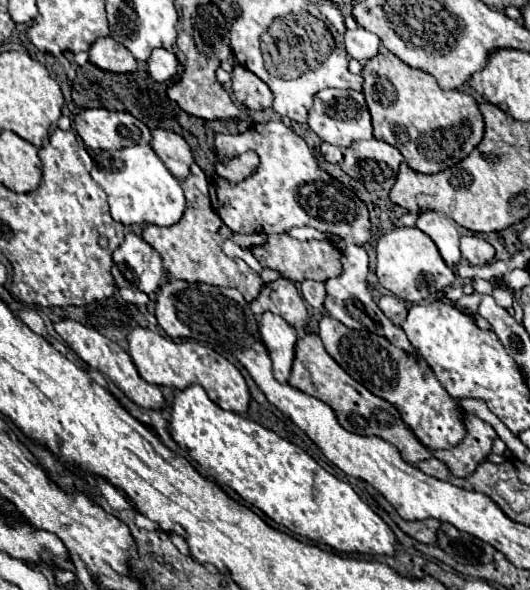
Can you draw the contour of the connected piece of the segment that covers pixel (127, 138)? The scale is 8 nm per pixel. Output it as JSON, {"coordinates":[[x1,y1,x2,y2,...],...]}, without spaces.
{"coordinates":[[85,109,75,117,75,129,79,137,91,149,123,149,145,139,141,121,131,113,107,111,107,109]]}

